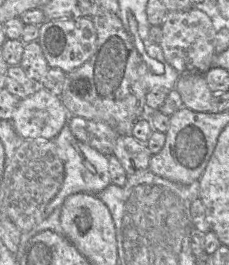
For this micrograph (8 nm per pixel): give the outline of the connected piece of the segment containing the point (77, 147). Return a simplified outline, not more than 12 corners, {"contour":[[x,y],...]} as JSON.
{"contour":[[68,124],[53,141],[65,175],[43,220],[76,193],[111,184],[109,158]]}

